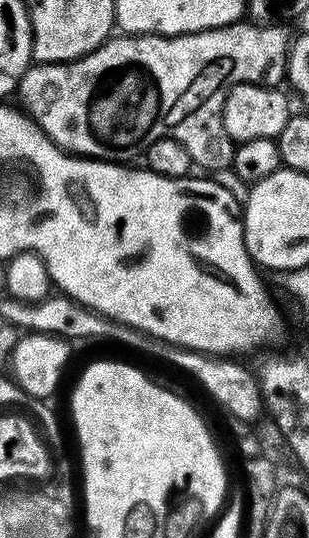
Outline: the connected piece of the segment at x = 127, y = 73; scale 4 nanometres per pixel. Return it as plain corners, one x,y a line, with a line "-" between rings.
240,21
238,23
230,23
228,27
218,27
217,29
209,29
208,31
198,31
197,33
193,33
192,35
124,35
120,34
118,36
119,39
115,39
116,37
108,38
106,43
102,43
99,47
94,47
90,53
87,55
82,55
79,59
70,59
67,63
41,63
38,65
31,65
27,68
26,73
24,73
23,78
19,80
19,85
17,88
17,95
20,95
23,98
22,106
26,108
29,112
32,119
35,120
36,123
39,124
40,127
43,128
43,131
50,137
50,139
54,143
58,143
60,147
74,153
77,155
87,155
89,149
87,147
91,147
94,143
107,143
107,151
105,151
106,158
112,161
131,161
131,158
134,155
142,156
144,152
146,152
147,147
149,145
153,145
153,141
157,141
158,139
176,139
177,141
181,141
181,145
185,145
185,149
189,149
189,157
191,158
192,164
196,168
204,167
204,172
207,173
215,173
211,171
223,171
228,170
231,167
231,162
233,161
233,157
235,156
236,144
227,136
225,133
225,129
223,128
223,106
225,105
225,97
227,96
228,91
231,90
232,87
237,83
257,83
260,87
274,87
278,88
280,86
279,82
282,84
284,82
286,73
287,73
287,48
289,46
289,34
287,35
287,31
283,27
274,27
274,22
266,21
266,22
258,22
258,21

